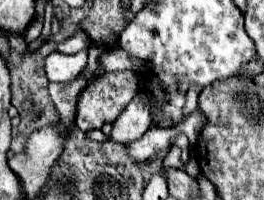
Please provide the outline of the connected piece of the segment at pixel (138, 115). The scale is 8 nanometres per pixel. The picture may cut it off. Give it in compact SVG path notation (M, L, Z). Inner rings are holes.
M139 92L123 110L123 114L113 122L111 138L117 144L129 144L141 138L151 128L151 110L149 98L145 92Z

